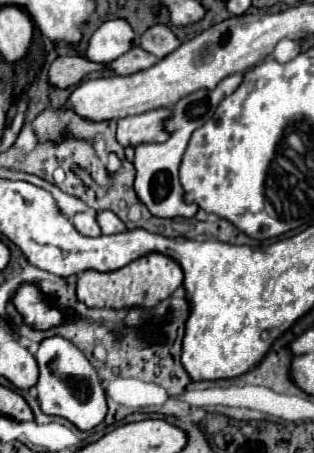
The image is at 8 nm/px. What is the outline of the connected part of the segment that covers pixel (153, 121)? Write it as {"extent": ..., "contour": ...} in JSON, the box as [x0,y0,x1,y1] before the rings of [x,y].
{"extent":[117,108,171,146],"contour":[[[157,108],[135,116],[125,116],[117,126],[117,140],[123,146],[139,146],[147,142],[165,142],[169,132],[165,130],[165,120],[171,118],[169,108]]]}

